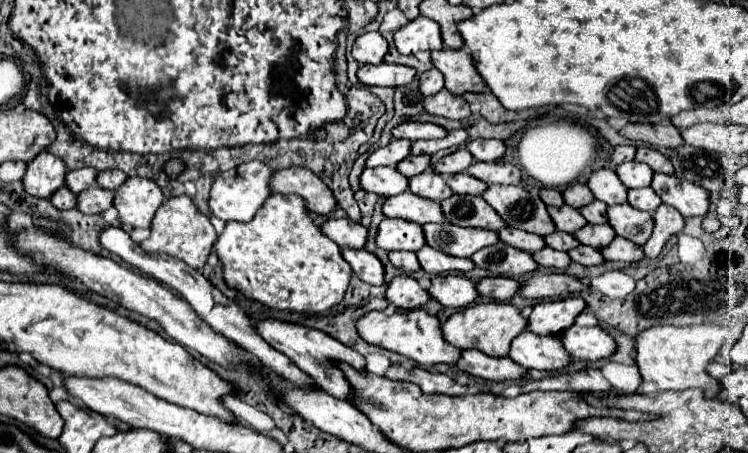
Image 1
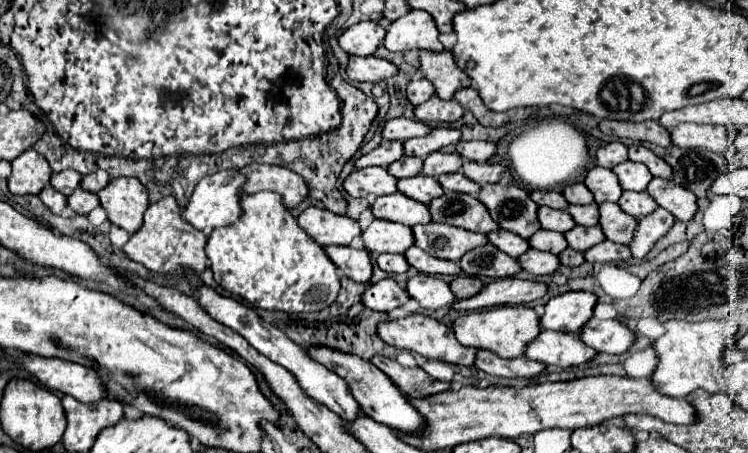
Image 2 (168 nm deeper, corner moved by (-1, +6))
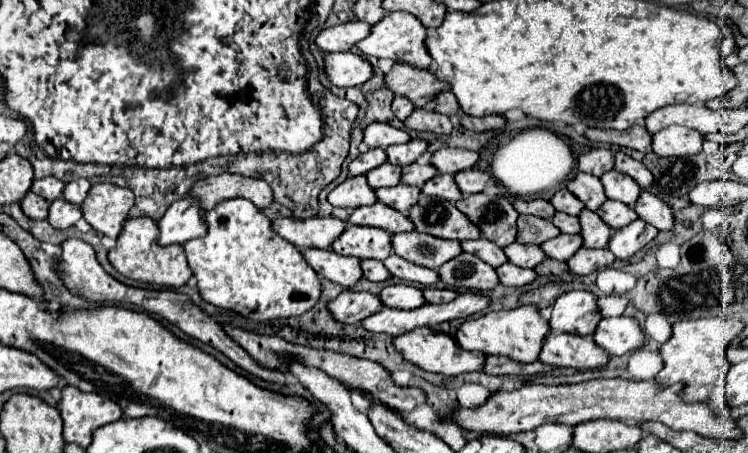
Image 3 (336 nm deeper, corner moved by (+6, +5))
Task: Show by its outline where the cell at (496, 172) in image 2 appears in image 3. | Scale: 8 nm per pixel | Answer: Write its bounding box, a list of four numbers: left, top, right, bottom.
[455,168,493,194]

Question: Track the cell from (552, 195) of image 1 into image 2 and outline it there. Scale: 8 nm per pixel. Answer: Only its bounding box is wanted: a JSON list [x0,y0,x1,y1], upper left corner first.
[530,191,568,211]

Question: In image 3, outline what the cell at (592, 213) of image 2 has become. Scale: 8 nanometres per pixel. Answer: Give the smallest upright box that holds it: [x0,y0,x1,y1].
[551,212,581,234]

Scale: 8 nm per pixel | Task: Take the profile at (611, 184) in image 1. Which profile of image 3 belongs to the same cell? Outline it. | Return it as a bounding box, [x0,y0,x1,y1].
[567,172,605,210]

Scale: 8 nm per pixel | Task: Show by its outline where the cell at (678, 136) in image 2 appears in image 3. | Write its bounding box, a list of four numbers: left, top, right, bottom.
[653,126,703,156]

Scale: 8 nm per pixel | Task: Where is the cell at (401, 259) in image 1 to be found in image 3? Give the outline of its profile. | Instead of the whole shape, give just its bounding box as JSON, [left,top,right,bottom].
[361,260,391,282]

